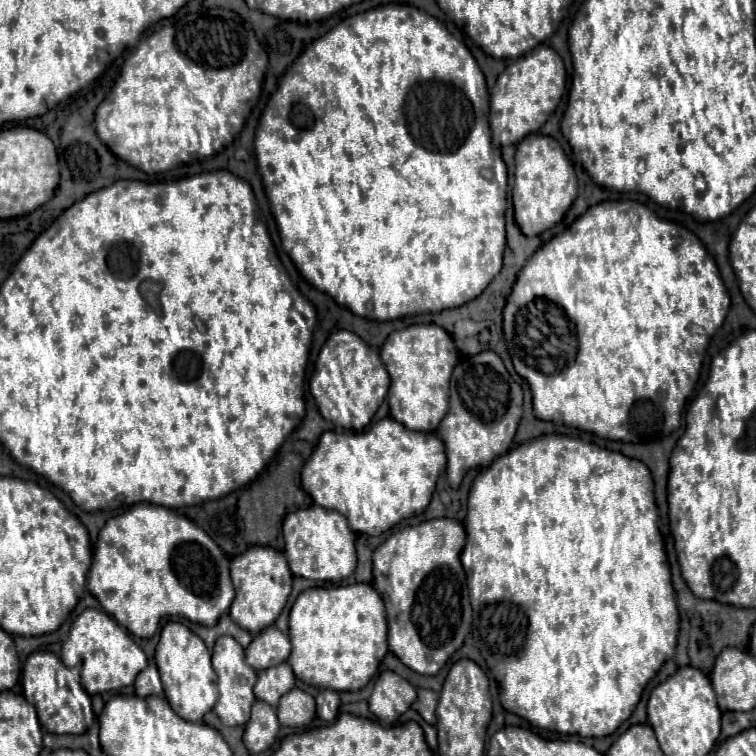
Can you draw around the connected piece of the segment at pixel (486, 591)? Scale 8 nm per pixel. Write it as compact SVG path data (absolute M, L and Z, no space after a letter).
M540 435L528 443L511 448L506 455L482 469L470 489L464 527L467 540L462 549L462 567L466 571L470 605L474 611L474 643L486 659L488 669L500 683L500 703L504 709L516 713L534 727L556 733L580 737L606 737L614 733L618 725L632 715L646 683L674 655L680 627L670 567L664 553L664 538L658 531L654 483L648 467L642 461L628 459L618 451L608 451L568 435Z

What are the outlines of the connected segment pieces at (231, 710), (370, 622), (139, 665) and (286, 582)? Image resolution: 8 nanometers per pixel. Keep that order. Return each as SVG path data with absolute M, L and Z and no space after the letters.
M222 635L212 651L212 667L218 675L218 701L214 705L216 715L220 717L220 721L224 725L246 725L248 715L250 715L250 707L256 701L252 687L256 683L256 671L244 661L244 649L242 645L230 637L230 635Z
M370 583L338 585L338 587L310 587L298 595L290 609L290 643L292 653L288 663L294 675L314 687L334 689L334 691L356 691L362 689L370 677L378 671L380 661L388 653L386 641L386 609L378 591Z
M92 607L84 609L80 617L72 623L68 639L62 645L60 657L66 667L80 669L80 683L90 695L128 687L134 683L136 675L146 667L146 655L134 643L132 635L122 625L118 625L116 619L112 619L106 611Z
M252 547L242 555L236 555L230 563L230 575L236 589L236 597L230 605L230 617L252 635L272 625L282 613L286 599L292 591L292 573L284 553L272 547Z

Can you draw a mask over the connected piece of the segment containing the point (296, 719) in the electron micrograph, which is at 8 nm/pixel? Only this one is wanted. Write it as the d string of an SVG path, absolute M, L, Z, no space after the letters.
M290 689L286 695L282 695L278 707L278 721L284 727L304 727L312 721L316 707L314 707L314 697L300 691L300 689Z

